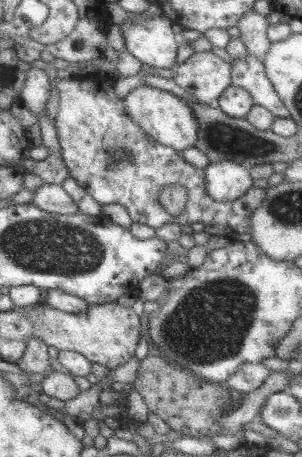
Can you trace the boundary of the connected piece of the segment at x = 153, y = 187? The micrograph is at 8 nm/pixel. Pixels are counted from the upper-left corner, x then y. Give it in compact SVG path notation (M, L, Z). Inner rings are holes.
M100 74L97 78L90 80L81 76L58 79L56 80L56 88L60 96L56 123L64 162L70 169L71 176L101 206L103 204L122 204L122 206L127 207L134 223L147 224L154 229L162 228L165 224L172 222L188 225L201 222L204 224L205 232L210 235L220 235L230 240L236 239L239 234L253 232L252 215L266 200L267 188L252 187L246 195L238 200L218 202L208 194L205 169L194 168L192 164L184 160L180 151L156 143L154 138L128 116L124 99L116 97L114 83L106 80L104 75ZM168 183L180 183L186 186L191 196L186 205L187 209L178 216L170 214L159 199L161 186Z

